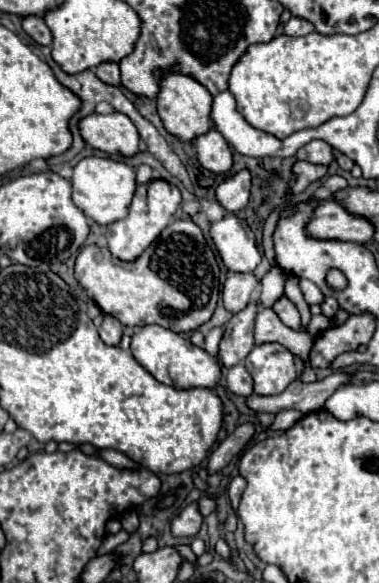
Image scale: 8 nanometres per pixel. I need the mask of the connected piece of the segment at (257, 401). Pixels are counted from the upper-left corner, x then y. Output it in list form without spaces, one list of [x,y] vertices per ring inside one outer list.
[[[335,371],[331,375],[327,375],[321,381],[315,383],[303,383],[303,381],[293,381],[283,393],[279,395],[269,395],[269,397],[261,397],[261,395],[249,395],[247,397],[247,405],[255,411],[267,411],[267,413],[279,413],[285,409],[297,409],[301,413],[311,413],[317,411],[325,405],[325,401],[329,399],[329,395],[333,395],[333,391],[337,391],[339,387],[347,385],[351,381],[349,373],[343,371]]]

